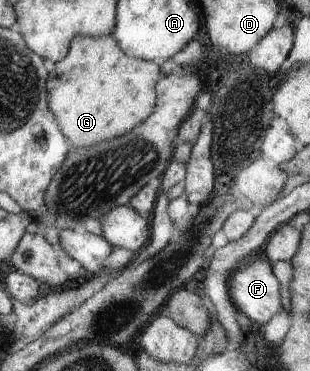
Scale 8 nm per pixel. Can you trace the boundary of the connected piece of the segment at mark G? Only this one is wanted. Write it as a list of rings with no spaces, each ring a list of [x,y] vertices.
[[[112,35],[96,38],[74,36],[69,51],[62,60],[55,62],[54,70],[48,73],[46,81],[47,105],[54,114],[60,132],[72,142],[72,146],[92,146],[102,140],[112,140],[116,136],[128,134],[132,128],[142,124],[156,106],[156,83],[163,77],[161,64],[129,57],[122,52]]]

